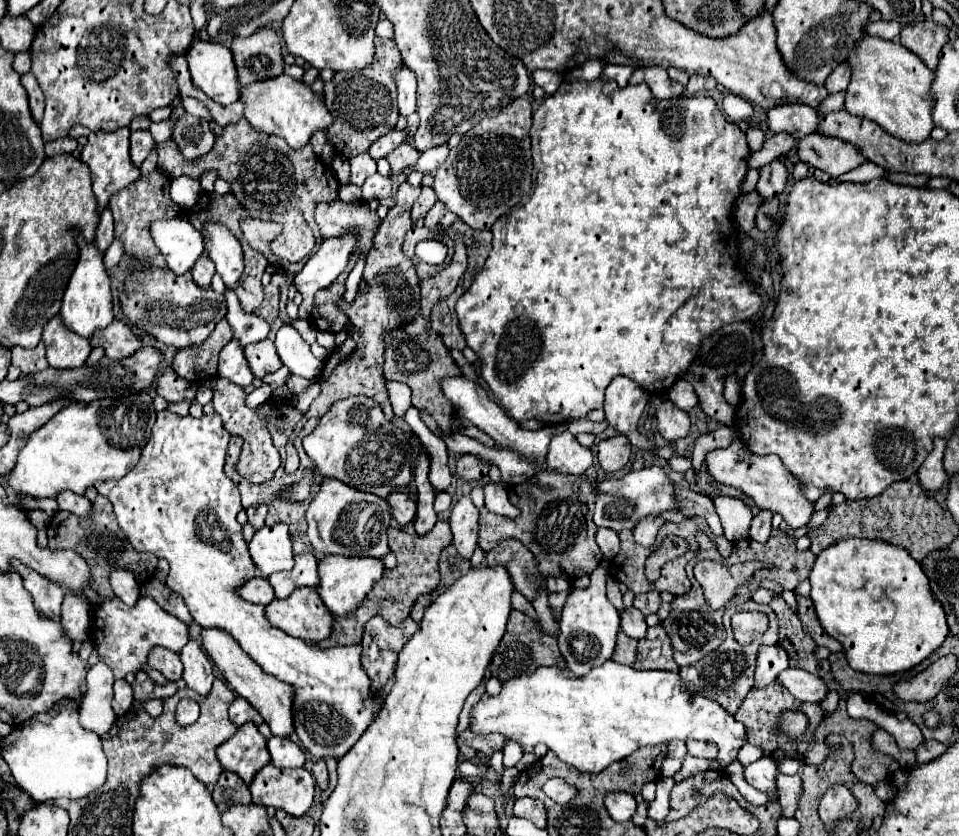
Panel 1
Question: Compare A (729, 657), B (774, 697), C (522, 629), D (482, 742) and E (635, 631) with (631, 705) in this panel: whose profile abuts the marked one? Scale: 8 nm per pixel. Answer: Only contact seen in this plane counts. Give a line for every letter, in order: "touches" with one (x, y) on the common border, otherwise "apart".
A: touches (703, 696)
B: touches (743, 724)
C: touches (535, 671)
D: touches (486, 734)
E: apart

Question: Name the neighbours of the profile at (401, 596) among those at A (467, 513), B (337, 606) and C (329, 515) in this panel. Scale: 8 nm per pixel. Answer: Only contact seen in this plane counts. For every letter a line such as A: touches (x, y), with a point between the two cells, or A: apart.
A: touches (451, 532)
B: touches (371, 589)
C: touches (387, 539)

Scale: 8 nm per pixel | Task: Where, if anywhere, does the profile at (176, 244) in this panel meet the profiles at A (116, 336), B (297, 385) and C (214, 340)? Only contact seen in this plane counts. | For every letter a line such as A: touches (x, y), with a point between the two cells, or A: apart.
A: apart
B: apart
C: apart

